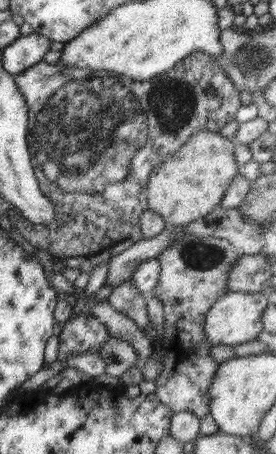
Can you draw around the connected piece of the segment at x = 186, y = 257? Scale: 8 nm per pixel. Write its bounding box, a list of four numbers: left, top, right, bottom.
[145,233,240,418]

